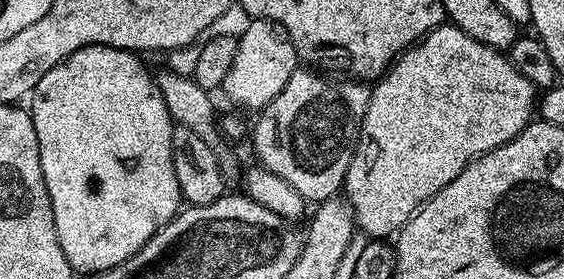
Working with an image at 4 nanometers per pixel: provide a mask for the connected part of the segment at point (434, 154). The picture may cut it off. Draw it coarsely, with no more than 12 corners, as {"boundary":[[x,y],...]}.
{"boundary":[[453,25],[373,84],[344,195],[393,236],[532,122],[509,54]]}

